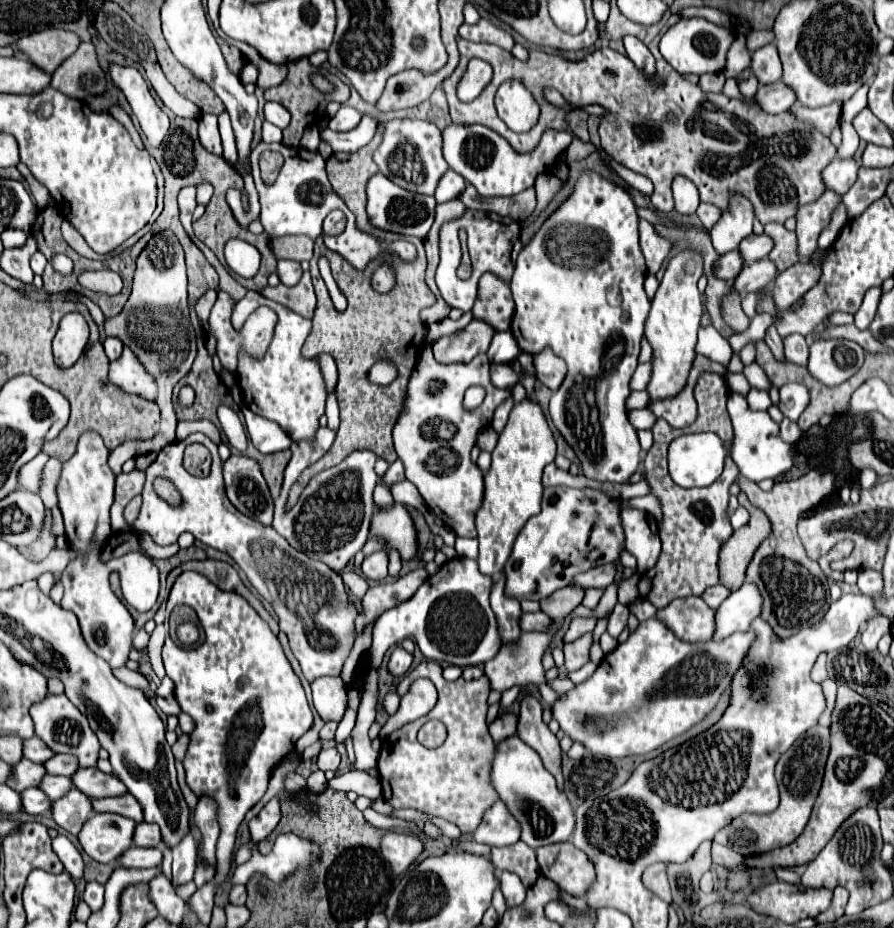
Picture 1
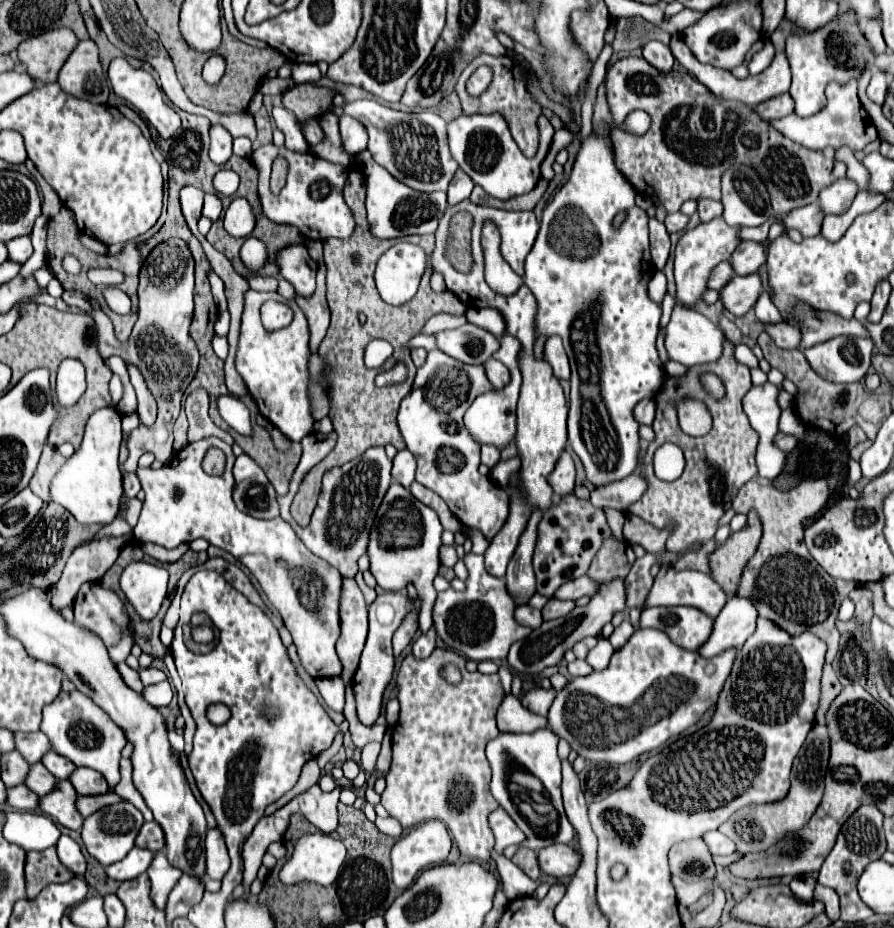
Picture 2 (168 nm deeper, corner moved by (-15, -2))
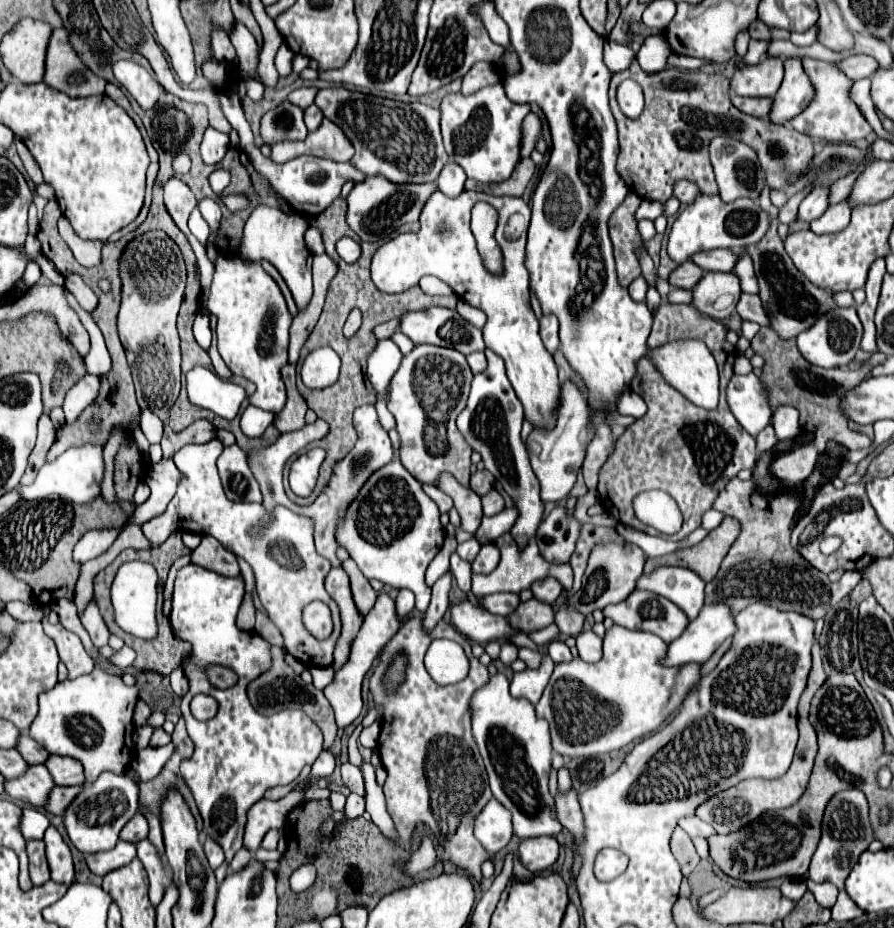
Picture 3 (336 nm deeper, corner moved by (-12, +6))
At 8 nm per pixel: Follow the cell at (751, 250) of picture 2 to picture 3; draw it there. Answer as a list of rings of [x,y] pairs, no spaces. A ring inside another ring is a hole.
[[[715,249],[715,251],[695,253],[691,261],[699,265],[703,271],[731,271],[733,261],[737,261],[737,257],[733,257],[731,249]]]

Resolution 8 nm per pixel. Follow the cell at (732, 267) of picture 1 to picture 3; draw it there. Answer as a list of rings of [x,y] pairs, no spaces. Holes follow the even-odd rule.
[[[691,261],[681,263],[671,275],[669,275],[669,285],[679,287],[679,289],[693,289],[693,285],[699,281],[699,277],[703,277],[705,271],[701,271],[701,267],[693,265]]]

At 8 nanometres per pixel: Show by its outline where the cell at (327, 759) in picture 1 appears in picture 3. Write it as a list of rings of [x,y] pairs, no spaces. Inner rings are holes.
[[[346,762],[341,765],[342,781],[349,788],[351,793],[356,793],[362,797],[365,796],[365,787],[362,773],[358,767]]]

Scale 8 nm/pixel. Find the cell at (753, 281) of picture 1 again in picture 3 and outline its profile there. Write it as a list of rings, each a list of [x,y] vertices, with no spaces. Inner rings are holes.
[[[705,273],[693,287],[691,305],[701,315],[723,321],[733,313],[737,295],[741,295],[741,287],[733,273]]]

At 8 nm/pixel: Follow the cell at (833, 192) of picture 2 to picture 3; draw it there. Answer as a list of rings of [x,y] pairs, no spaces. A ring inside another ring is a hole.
[[[813,189],[813,191],[801,201],[795,221],[799,221],[799,223],[811,223],[813,219],[821,217],[821,215],[825,213],[825,209],[829,207],[827,195],[829,195],[829,189]]]

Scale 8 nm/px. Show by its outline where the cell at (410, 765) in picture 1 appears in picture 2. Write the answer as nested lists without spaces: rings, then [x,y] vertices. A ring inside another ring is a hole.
[[[434,649],[428,659],[416,661],[408,655],[398,671],[398,701],[400,701],[400,721],[392,735],[392,765],[386,777],[386,791],[382,793],[382,805],[386,811],[402,823],[404,829],[420,825],[424,821],[442,821],[458,845],[462,855],[472,859],[490,859],[490,849],[494,847],[494,835],[488,823],[488,815],[498,807],[498,801],[490,795],[490,765],[484,755],[486,743],[500,731],[496,727],[496,711],[504,699],[504,689],[498,675],[468,673],[466,659],[450,649]],[[446,665],[456,665],[462,673],[462,681],[452,685],[442,677]]]

